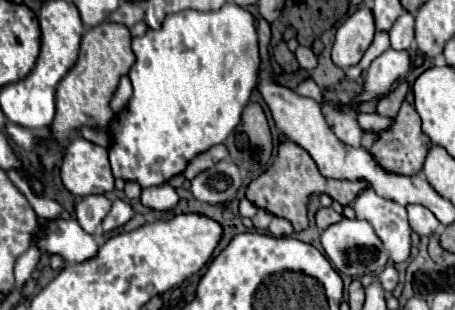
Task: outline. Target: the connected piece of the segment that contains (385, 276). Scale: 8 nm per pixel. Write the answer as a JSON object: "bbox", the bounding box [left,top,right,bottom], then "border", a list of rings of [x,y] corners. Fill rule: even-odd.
{"bbox":[377,264,397,292],"border":[[[389,264],[387,268],[383,268],[383,270],[377,274],[377,280],[379,280],[379,284],[381,284],[387,292],[391,292],[391,290],[395,288],[395,284],[397,284],[397,270]]]}

